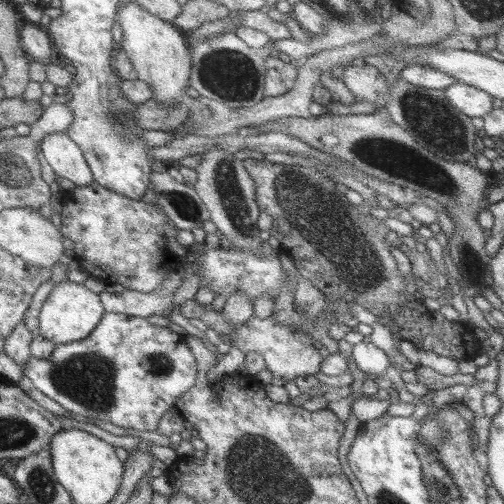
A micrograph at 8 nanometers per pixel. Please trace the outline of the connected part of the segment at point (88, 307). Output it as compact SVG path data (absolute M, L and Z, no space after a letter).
M59 282L44 301L39 313L40 334L59 344L70 344L86 338L98 326L105 310L97 293L90 291L83 284L75 282Z

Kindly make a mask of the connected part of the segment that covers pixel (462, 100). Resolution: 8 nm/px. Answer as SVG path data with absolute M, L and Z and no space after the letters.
M452 84L443 91L446 101L466 117L482 118L493 110L493 97L466 84Z

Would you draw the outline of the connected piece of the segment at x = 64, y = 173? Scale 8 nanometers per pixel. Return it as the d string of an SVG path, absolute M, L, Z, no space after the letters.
M65 132L44 137L40 141L40 152L56 175L74 182L76 186L86 186L93 181L81 149Z

